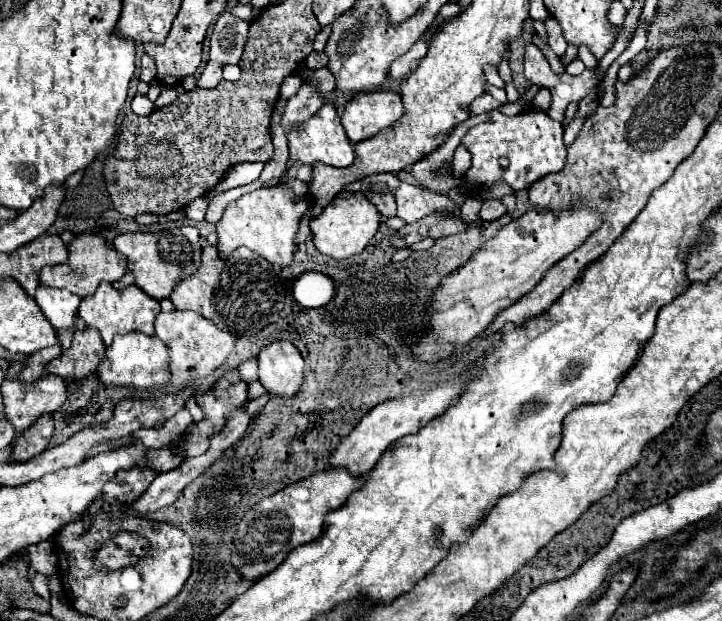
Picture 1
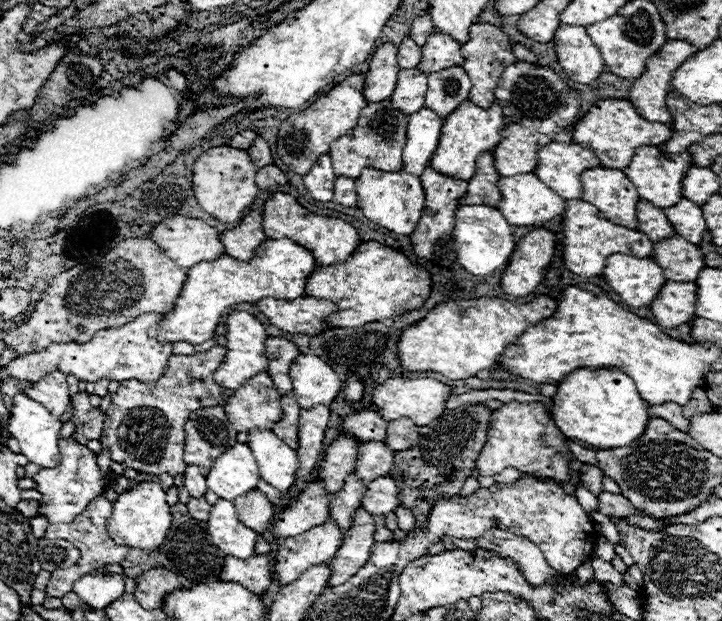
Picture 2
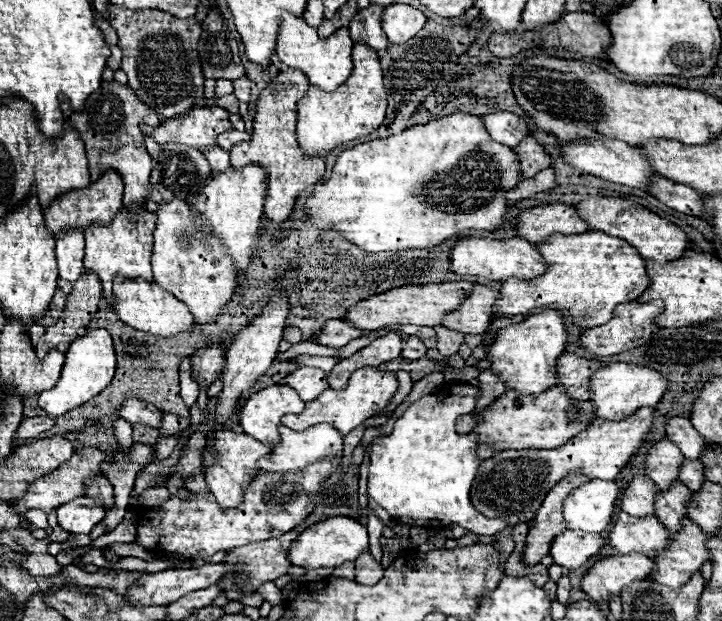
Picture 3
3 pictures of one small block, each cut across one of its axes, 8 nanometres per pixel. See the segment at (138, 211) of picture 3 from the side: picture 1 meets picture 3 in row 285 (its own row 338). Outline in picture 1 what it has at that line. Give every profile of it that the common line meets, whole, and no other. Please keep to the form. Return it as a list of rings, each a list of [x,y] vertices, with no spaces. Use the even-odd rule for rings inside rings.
[[[100,282],[98,290],[92,298],[84,298],[78,308],[78,316],[84,320],[86,326],[96,328],[104,340],[106,346],[112,344],[112,338],[116,334],[130,334],[130,332],[142,332],[142,334],[154,334],[154,318],[160,314],[160,302],[144,294],[140,288],[130,286],[128,290],[116,290],[108,282]]]

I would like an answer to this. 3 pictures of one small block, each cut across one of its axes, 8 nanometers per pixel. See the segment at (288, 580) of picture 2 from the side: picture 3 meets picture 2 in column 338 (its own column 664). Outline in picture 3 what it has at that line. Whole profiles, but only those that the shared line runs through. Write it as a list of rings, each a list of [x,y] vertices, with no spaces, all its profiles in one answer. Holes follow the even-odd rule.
[[[618,512],[610,528],[608,544],[618,554],[640,552],[652,558],[658,550],[664,550],[668,546],[668,536],[670,532],[664,526],[660,526],[660,522],[654,516],[634,518],[626,512]]]

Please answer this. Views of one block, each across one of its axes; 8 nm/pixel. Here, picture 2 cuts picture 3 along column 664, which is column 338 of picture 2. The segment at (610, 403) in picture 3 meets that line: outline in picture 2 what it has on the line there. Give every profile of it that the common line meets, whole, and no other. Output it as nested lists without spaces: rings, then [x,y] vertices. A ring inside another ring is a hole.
[[[298,354],[290,366],[290,380],[294,382],[294,396],[302,408],[312,408],[314,404],[328,406],[336,394],[342,390],[342,382],[336,372],[318,356]]]

